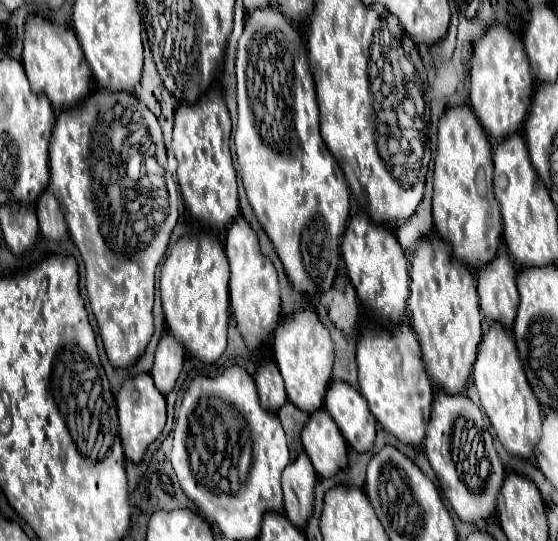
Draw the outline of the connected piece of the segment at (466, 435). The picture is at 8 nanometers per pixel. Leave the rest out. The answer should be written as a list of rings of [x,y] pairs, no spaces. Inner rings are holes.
[[[438,392],[432,402],[432,414],[422,446],[440,482],[440,492],[450,502],[456,516],[462,522],[488,520],[496,510],[496,496],[502,486],[504,468],[496,456],[492,436],[486,430],[478,406],[462,394],[450,396]]]

